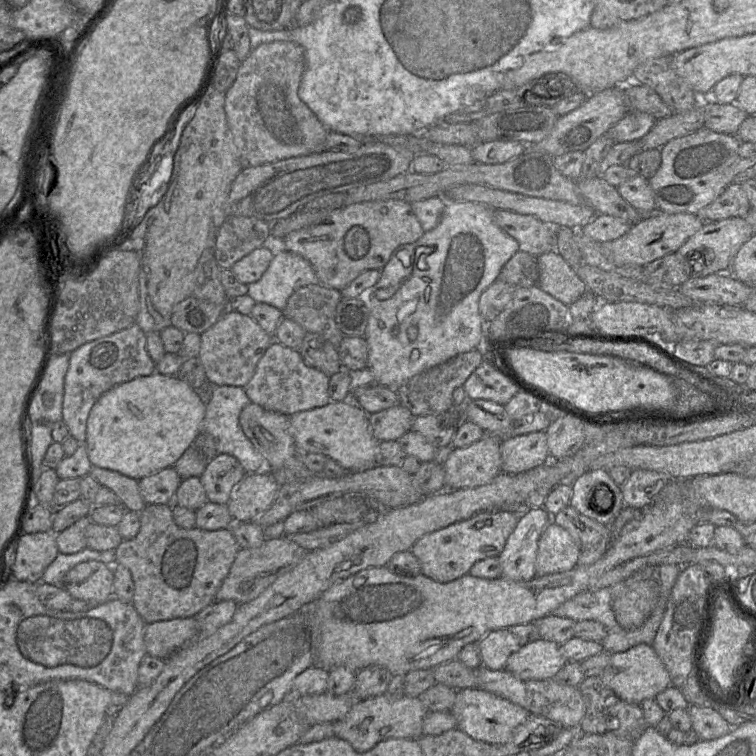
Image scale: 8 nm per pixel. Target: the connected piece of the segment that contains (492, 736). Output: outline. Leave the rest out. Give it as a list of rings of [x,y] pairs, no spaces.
[[[480,688],[457,690],[450,712],[456,718],[458,729],[475,740],[490,744],[507,743],[512,738],[516,727],[531,714],[521,706]]]

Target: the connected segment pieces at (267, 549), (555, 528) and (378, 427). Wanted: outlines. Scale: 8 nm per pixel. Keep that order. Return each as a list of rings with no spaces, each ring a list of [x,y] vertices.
[[[286,536],[265,540],[256,548],[240,548],[227,577],[216,594],[215,601],[230,600],[238,605],[252,601],[277,578],[293,569],[307,552]]]
[[[551,521],[538,542],[536,574],[543,576],[571,570],[580,553],[581,549],[570,533]]]
[[[403,405],[369,414],[373,436],[379,441],[398,440],[412,428],[415,416]]]

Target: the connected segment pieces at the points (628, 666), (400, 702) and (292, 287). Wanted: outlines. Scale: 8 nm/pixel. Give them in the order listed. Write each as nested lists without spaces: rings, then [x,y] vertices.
[[[638,644],[624,652],[613,653],[601,675],[603,685],[629,704],[639,704],[646,699],[655,699],[657,694],[671,685],[671,679],[652,645]]]
[[[386,694],[361,699],[349,712],[334,722],[335,736],[347,741],[357,752],[371,750],[389,738],[418,739],[423,736],[422,723],[428,709],[417,697],[391,699]]]
[[[281,248],[276,249],[262,277],[247,285],[247,294],[255,302],[267,303],[282,311],[295,290],[315,283],[318,283],[318,278],[310,262]]]

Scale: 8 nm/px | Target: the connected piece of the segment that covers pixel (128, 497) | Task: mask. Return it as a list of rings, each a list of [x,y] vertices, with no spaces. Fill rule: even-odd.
[[[92,465],[92,475],[102,486],[111,489],[122,501],[126,510],[140,513],[146,506],[140,491],[138,481],[119,472],[99,468]]]

